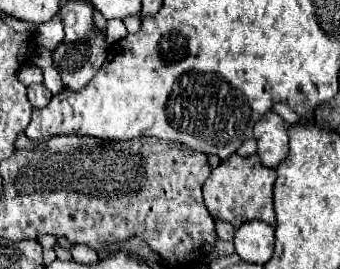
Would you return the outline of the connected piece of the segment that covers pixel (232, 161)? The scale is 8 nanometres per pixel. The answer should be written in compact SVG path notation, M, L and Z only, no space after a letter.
M237 153L229 159L221 161L219 167L215 167L209 175L209 179L203 185L203 197L209 213L213 219L227 221L235 229L241 227L247 221L259 219L267 225L275 227L275 211L273 211L273 183L275 183L275 169L261 165L257 155L251 157L239 157Z

